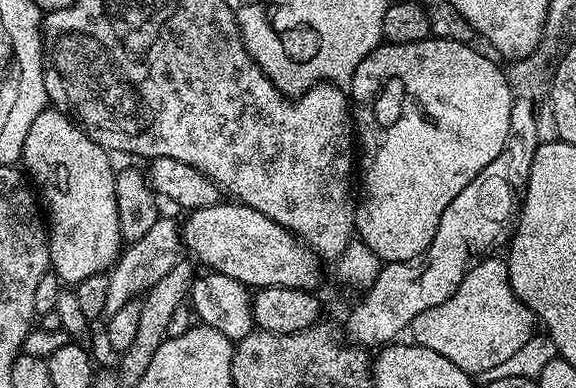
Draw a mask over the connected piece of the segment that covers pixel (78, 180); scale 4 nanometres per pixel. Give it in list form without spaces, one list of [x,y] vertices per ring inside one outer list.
[[[45,108],[35,117],[34,124],[30,124],[30,132],[26,132],[22,166],[37,187],[44,186],[44,198],[48,201],[48,210],[46,206],[48,261],[61,283],[75,284],[86,280],[86,276],[103,274],[116,262],[121,253],[118,204],[114,196],[116,170],[108,158],[111,158],[109,151],[99,146],[87,130],[77,125],[62,110]]]

